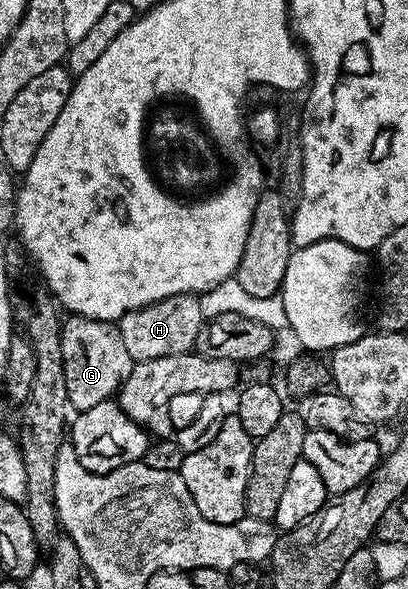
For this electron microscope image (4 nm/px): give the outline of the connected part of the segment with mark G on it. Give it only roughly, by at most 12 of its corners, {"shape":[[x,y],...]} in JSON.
{"shape":[[71,314],[57,354],[68,407],[114,399],[132,360],[115,322]]}

